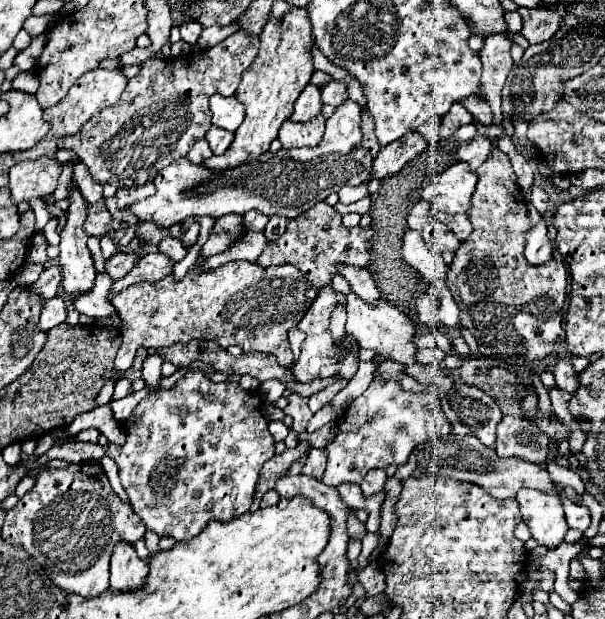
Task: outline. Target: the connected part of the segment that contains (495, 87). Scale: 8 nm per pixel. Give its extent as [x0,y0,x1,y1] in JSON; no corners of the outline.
[481,34,513,126]

